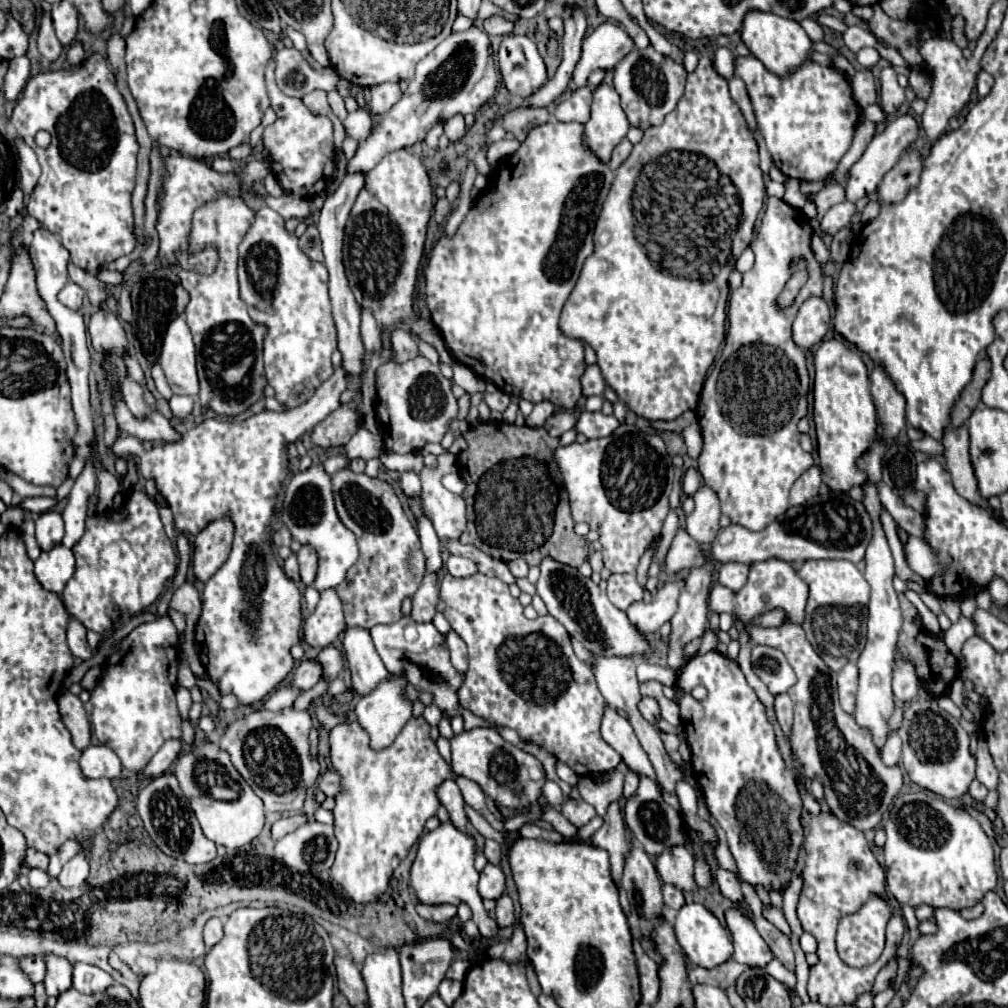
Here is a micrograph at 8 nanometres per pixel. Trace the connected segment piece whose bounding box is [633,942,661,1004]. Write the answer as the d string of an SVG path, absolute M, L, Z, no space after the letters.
M633 942L633 950L635 950L635 958L637 958L637 966L639 966L639 978L641 978L641 996L645 1004L655 1004L659 998L659 966L645 954L645 950L641 948L639 942Z

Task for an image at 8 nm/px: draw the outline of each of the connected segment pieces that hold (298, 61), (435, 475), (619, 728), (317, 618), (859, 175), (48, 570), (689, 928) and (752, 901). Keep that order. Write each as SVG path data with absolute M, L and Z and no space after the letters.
M281 48L275 52L275 78L277 86L287 94L295 98L303 98L307 92L313 90L335 90L337 88L337 74L331 70L331 66L313 70L307 60L301 56L295 48Z
M445 452L441 456L437 456L437 466L423 466L423 470L419 472L421 476L421 494L417 498L411 498L407 496L407 504L413 512L415 518L421 518L421 516L427 516L431 522L433 522L433 528L437 532L439 538L443 540L453 540L453 538L459 538L461 532L465 530L465 524L467 524L467 518L465 518L465 500L463 496L459 494L453 494L449 492L441 480L447 472L457 472L457 456L451 454L451 452Z
M607 706L601 718L601 736L603 740L615 748L623 762L637 774L645 774L649 778L655 778L653 774L653 766L645 754L645 750L641 750L641 744L635 736L633 726L629 724L627 718L623 718L615 708Z
M335 588L321 592L321 600L315 612L305 620L303 640L311 646L329 646L345 630L343 606Z
M901 114L901 116L897 116L881 134L873 136L873 140L869 142L869 146L867 146L867 150L863 152L861 160L859 160L857 164L853 164L853 168L849 170L849 180L847 180L847 184L845 184L845 198L847 198L849 202L857 202L859 198L873 194L873 192L877 190L881 178L897 164L897 158L901 156L901 152L907 150L907 148L915 142L917 130L919 130L917 120L915 120L911 114Z
M55 546L49 552L41 552L41 556L35 562L35 576L41 582L41 586L49 592L61 594L65 584L75 574L75 558L69 548Z
M685 904L675 918L675 936L679 946L683 948L683 952L687 954L687 958L691 962L695 962L697 966L703 968L715 968L723 962L727 962L733 954L733 944L731 944L731 936L729 930L717 920L715 914L711 914L705 906L701 904Z
M741 882L741 888L743 888L743 896L747 900L747 906L751 908L753 912L753 924L755 928L759 930L759 934L765 938L765 942L769 944L769 948L773 950L773 954L789 968L789 970L795 970L795 954L793 954L793 948L791 948L791 940L779 932L765 916L763 916L763 904L759 900L759 896L749 890L749 886L745 886L745 882Z

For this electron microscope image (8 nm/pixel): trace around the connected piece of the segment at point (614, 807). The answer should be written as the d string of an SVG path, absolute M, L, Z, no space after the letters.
M617 802L609 806L605 814L605 824L591 836L591 842L597 848L603 848L609 852L611 874L613 874L613 880L619 884L623 878L623 866L627 860L627 854L629 854L629 842L625 836L625 824Z

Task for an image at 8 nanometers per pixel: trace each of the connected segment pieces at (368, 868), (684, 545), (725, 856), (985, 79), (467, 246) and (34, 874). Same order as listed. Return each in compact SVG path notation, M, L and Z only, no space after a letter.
M349 712L349 724L339 724L331 730L329 740L331 740L331 762L343 778L341 780L343 792L335 798L337 804L333 808L335 836L339 842L339 850L335 864L331 866L331 876L355 902L359 904L373 902L385 892L393 870L407 856L409 848L419 840L427 818L435 816L439 808L439 800L435 796L437 786L445 778L453 778L455 774L445 764L445 760L433 758L439 756L439 752L435 742L431 742L429 738L429 724L423 718L411 718L401 730L399 738L393 742L393 746L379 752L369 750L369 736L357 724L353 712Z
M679 526L677 534L671 542L671 548L667 552L667 560L665 560L665 572L667 576L675 576L681 570L689 570L693 566L699 566L703 562L697 542L689 536L689 532Z
M711 818L711 822L713 822L713 826L717 828L717 834L719 834L719 838L721 838L721 844L719 844L719 848L717 848L717 862L719 862L719 866L721 868L725 868L725 870L731 870L731 872L735 872L737 874L737 868L735 868L735 860L733 860L733 856L731 856L731 852L729 852L729 848L727 848L727 842L725 842L725 832L717 826L717 822Z
M979 72L979 76L977 76L977 92L979 92L981 98L985 98L985 96L991 92L993 82L995 82L995 80L993 80L991 74L987 74L987 72Z
M547 122L545 126L537 126L529 132L529 136L521 142L519 150L505 158L505 162L501 162L501 166L497 168L497 180L491 188L487 188L483 194L479 194L479 198L473 202L473 208L469 210L469 214L465 216L463 224L459 226L457 234L453 238L441 238L429 258L429 264L425 268L425 280L427 280L427 306L431 310L431 320L433 324L441 330L443 340L447 344L447 348L451 350L453 358L465 366L469 366L473 372L479 372L481 378L491 380L499 390L531 400L533 404L541 402L541 400L551 400L555 402L561 410L573 410L573 406L577 404L577 400L581 398L581 376L585 372L585 356L583 356L583 342L577 338L569 338L561 332L559 328L559 316L561 316L561 308L567 300L567 296L571 294L581 266L585 262L587 256L593 254L593 230L595 230L595 222L601 214L603 202L609 194L609 188L615 180L613 170L601 162L585 144L583 140L583 124L579 122Z
M37 868L29 870L27 878L29 878L29 886L31 888L43 888L43 886L49 884L49 878L45 878L45 872L43 870L37 870Z

